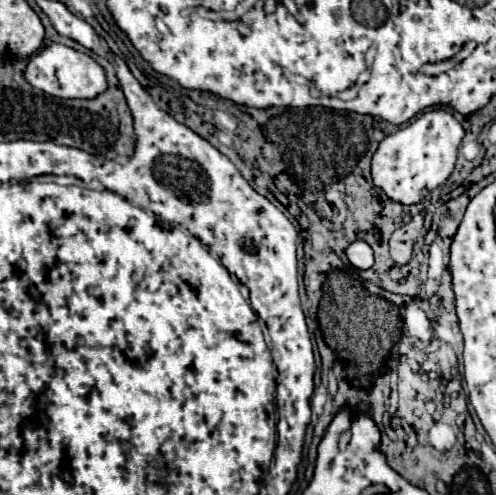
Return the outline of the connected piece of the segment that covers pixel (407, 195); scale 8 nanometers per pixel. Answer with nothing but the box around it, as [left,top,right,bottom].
[371,109,465,205]

